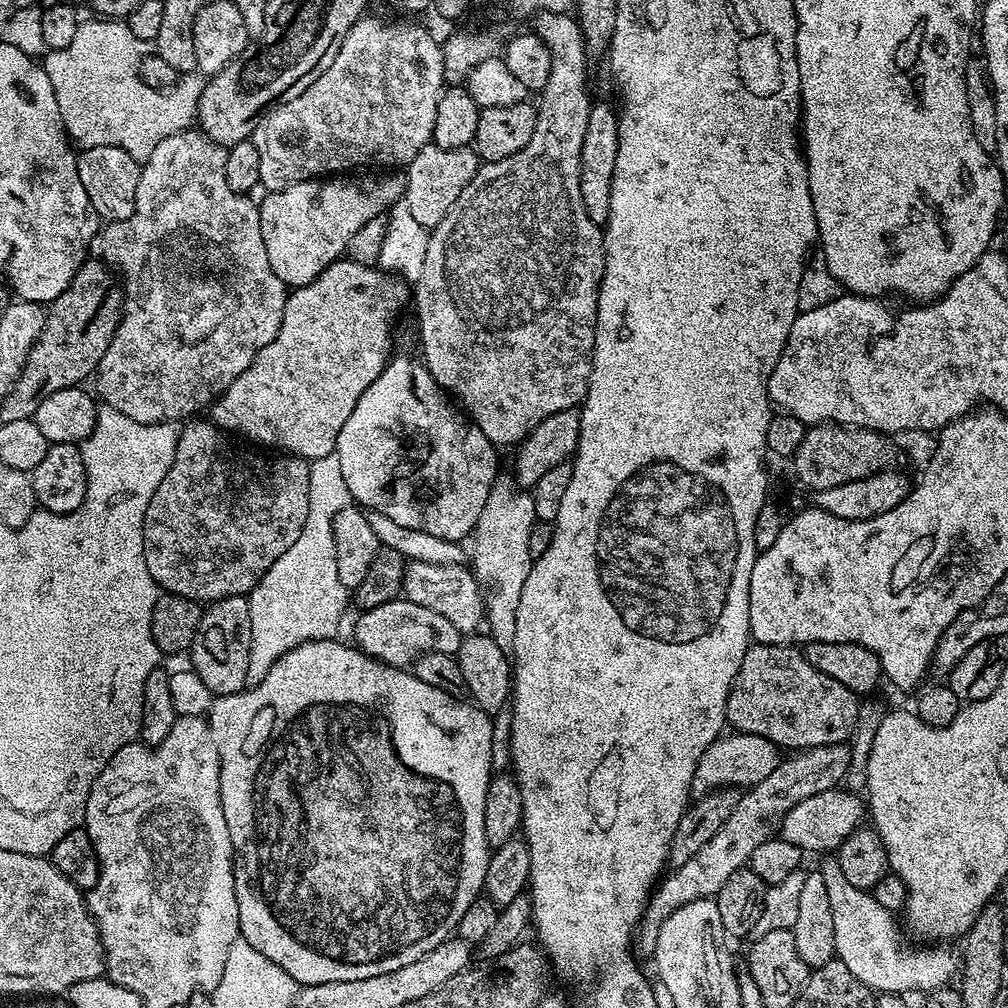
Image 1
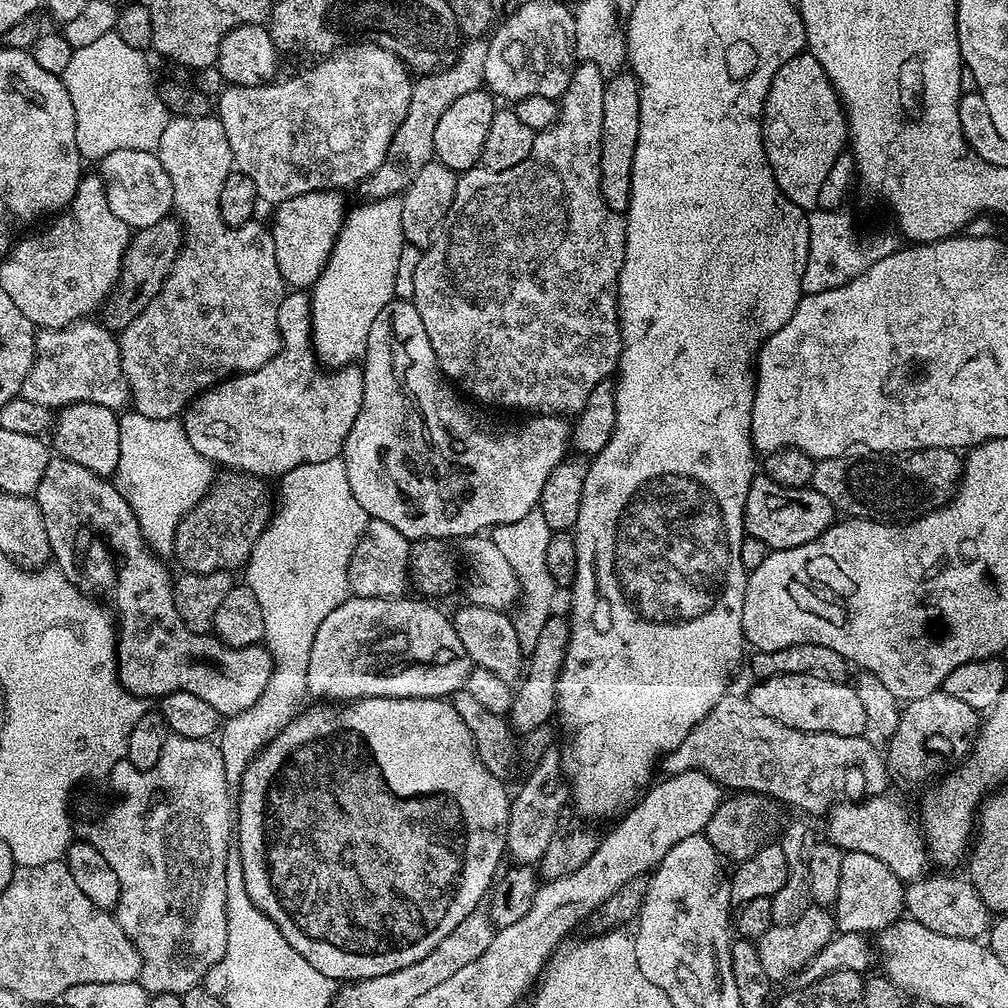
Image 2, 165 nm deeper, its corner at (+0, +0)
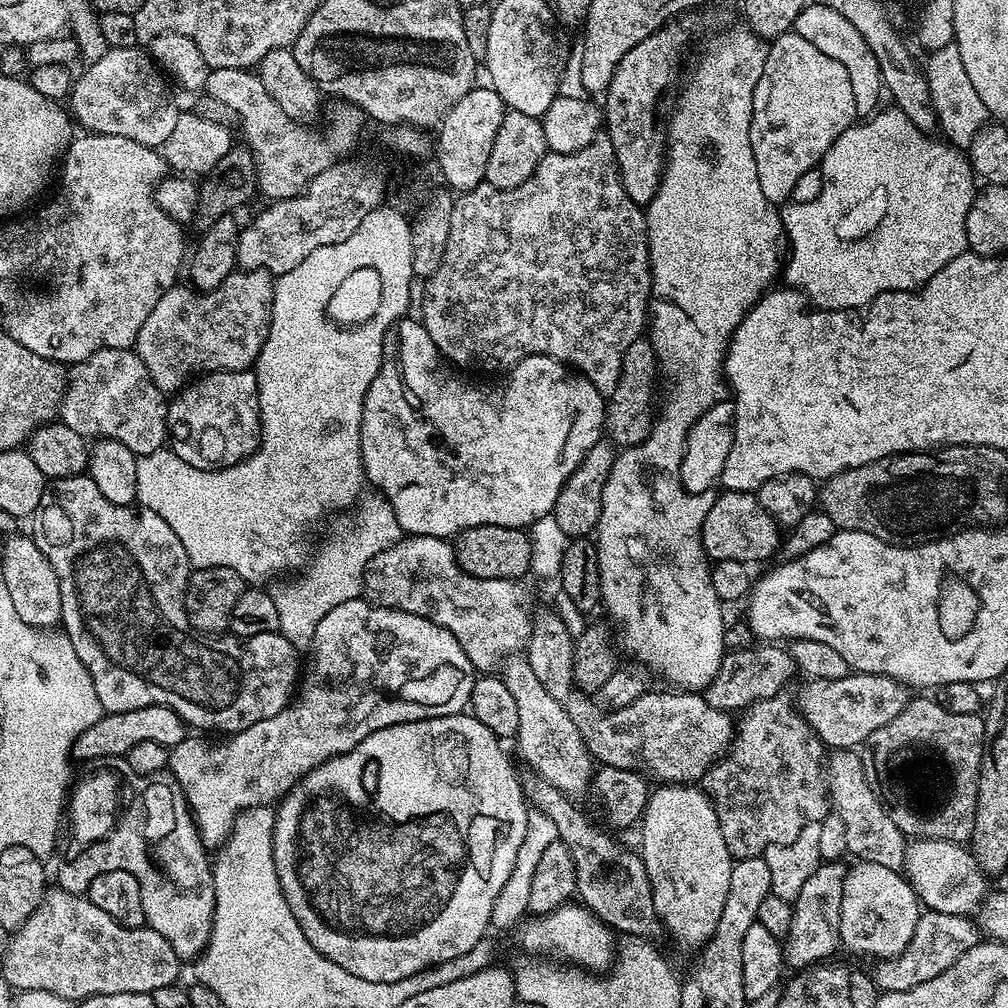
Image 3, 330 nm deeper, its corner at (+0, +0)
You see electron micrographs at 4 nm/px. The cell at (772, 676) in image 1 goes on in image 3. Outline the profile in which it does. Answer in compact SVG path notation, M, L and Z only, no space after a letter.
M858 672L850 674L846 678L837 680L808 680L800 688L800 693L795 693L795 707L802 714L802 718L814 730L814 734L825 746L832 750L856 750L859 749L868 739L874 730L886 726L908 704L910 692L905 685L900 684L894 678L882 674L866 674Z

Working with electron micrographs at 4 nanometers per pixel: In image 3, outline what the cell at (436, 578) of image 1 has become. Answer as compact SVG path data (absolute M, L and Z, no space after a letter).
M523 655L509 656L504 661L502 679L518 709L518 734L514 744L520 747L520 756L528 763L525 765L569 798L577 798L584 791L587 793L592 782L594 761L578 726L574 726L562 705L543 689L542 682L538 682L534 670L530 670L530 662Z

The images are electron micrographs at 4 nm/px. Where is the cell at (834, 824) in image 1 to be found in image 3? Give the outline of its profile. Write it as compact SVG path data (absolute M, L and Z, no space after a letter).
M912 840L904 850L902 872L921 905L942 914L971 917L990 891L989 881L971 851L963 844L945 840Z

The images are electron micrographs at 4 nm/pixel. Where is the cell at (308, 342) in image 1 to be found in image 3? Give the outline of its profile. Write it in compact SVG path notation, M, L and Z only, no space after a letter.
M210 372L189 383L171 397L168 406L168 440L170 451L190 466L214 472L242 462L260 447L260 414L255 379L244 379L238 372Z

